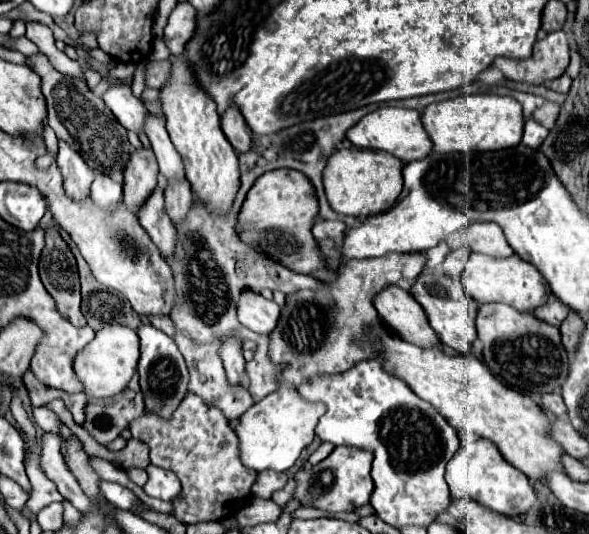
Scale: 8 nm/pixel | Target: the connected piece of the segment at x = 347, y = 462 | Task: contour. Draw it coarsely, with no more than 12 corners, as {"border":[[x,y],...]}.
{"border":[[338,446],[294,474],[294,500],[326,514],[370,502],[370,452]]}

